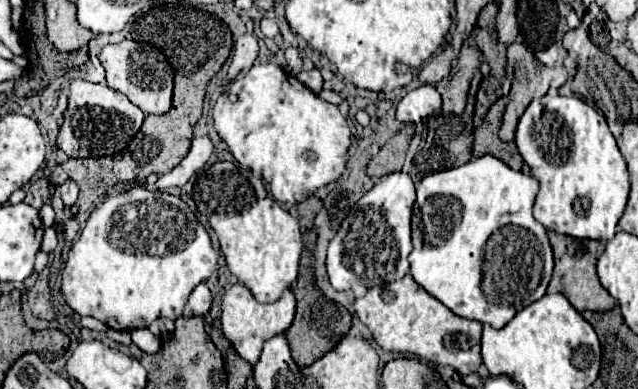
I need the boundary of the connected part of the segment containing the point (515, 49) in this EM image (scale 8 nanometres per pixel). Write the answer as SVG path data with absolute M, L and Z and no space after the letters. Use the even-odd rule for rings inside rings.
M514 42L508 46L507 65L514 65L514 78L508 95L509 102L508 106L506 106L506 112L504 112L502 128L500 128L500 140L512 142L512 140L514 140L514 132L516 132L518 118L524 114L526 106L530 104L530 100L537 97L541 98L547 93L549 88L560 88L567 81L568 73L565 67L546 67L537 60L534 52L530 52L524 43L519 42ZM530 90L532 90L532 92L530 92ZM532 94L534 94L534 96L532 96Z

